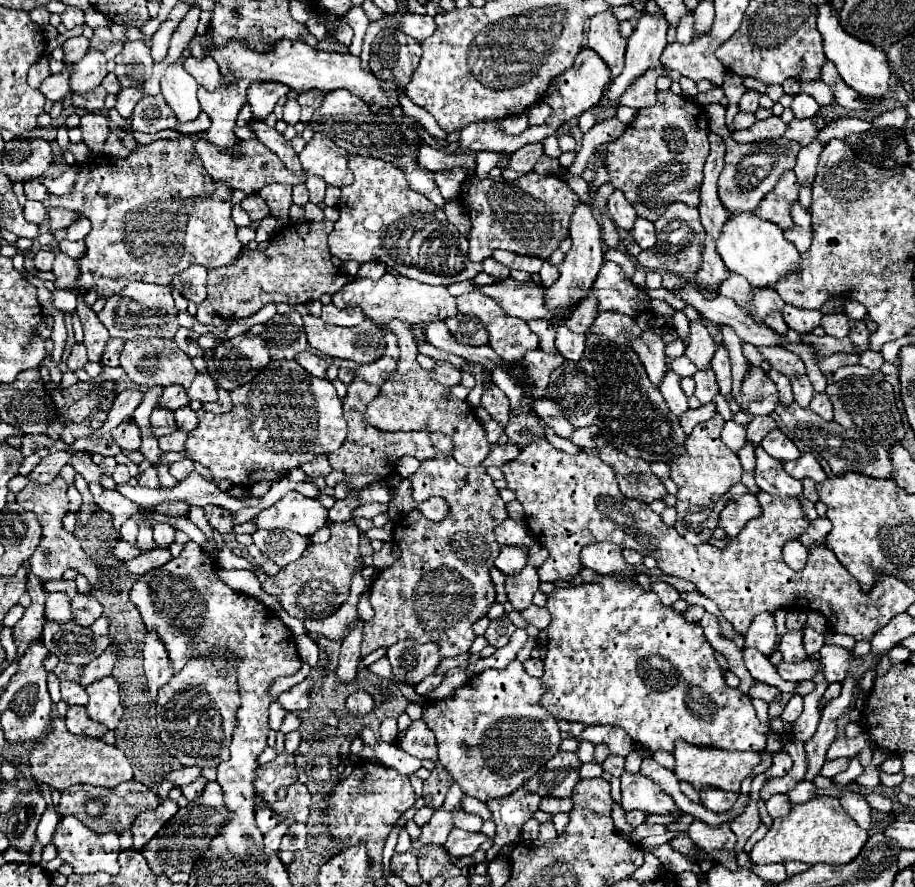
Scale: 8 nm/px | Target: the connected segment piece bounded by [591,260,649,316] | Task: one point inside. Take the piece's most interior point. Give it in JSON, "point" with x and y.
{"point":[614,292]}

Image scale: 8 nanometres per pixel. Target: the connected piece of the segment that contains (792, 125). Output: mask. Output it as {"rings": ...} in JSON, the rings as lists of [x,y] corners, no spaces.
{"rings":[[[793,118],[793,120],[789,122],[789,128],[787,128],[785,138],[789,138],[789,140],[799,140],[799,144],[807,146],[807,144],[815,138],[815,134],[817,134],[815,130],[817,130],[817,126],[815,126],[813,118],[803,118],[803,120]]]}

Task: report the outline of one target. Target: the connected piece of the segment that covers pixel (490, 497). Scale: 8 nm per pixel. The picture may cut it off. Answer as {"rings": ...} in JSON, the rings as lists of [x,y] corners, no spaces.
{"rings":[[[439,456],[427,462],[421,462],[419,470],[409,476],[411,494],[415,502],[423,502],[431,496],[443,496],[449,504],[449,516],[441,522],[427,520],[419,508],[411,510],[393,530],[393,542],[399,546],[399,560],[381,570],[371,584],[371,606],[375,616],[365,622],[365,640],[361,654],[367,656],[379,646],[391,646],[399,640],[411,638],[417,642],[437,642],[439,654],[443,658],[467,654],[477,634],[473,632],[473,622],[487,614],[487,608],[495,602],[495,588],[489,576],[489,568],[499,554],[499,544],[495,540],[493,528],[507,518],[505,502],[499,496],[499,490],[493,486],[493,480],[487,476],[483,466],[467,468],[461,466],[453,456]]]}

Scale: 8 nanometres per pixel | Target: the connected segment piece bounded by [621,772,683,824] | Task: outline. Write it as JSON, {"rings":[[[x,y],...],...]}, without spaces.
{"rings":[[[623,774],[621,776],[621,806],[623,810],[641,810],[649,814],[669,814],[673,824],[681,820],[683,812],[677,808],[673,798],[659,790],[643,774]]]}

